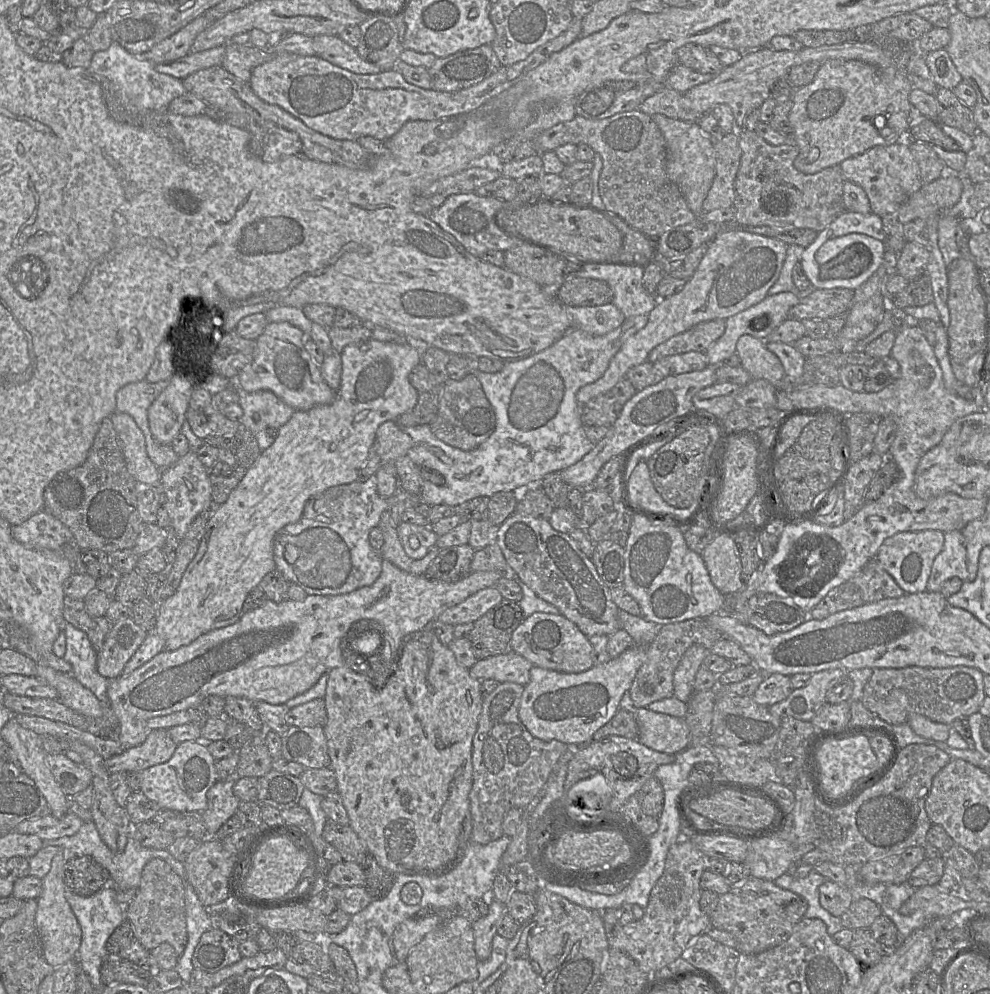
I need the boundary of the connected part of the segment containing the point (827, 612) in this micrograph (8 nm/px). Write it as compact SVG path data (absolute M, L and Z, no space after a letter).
M846 581L833 588L810 611L809 618L823 620L837 612L852 609L864 604L860 589L852 582Z

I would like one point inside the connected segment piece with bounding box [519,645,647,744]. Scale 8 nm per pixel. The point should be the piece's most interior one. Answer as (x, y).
(569, 707)

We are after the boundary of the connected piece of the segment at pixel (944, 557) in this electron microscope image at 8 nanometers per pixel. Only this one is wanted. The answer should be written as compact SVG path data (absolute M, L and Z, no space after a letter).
M961 530L944 533L943 549L933 561L926 591L939 592L942 584L953 577L962 581L968 579L966 548Z

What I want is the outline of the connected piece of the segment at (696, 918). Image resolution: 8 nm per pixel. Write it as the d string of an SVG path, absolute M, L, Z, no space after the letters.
M681 838L669 848L664 872L650 892L648 906L641 919L623 923L619 919L619 909L598 910L602 912L610 948L625 953L650 974L681 957L695 938L711 927L710 916L700 907L700 879L709 868L710 859L696 848L690 838Z

